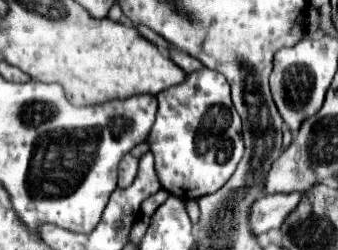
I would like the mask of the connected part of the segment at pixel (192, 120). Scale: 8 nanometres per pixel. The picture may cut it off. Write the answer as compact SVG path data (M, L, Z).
M200 69L186 75L186 81L160 91L158 115L150 131L150 151L156 159L156 173L162 187L188 201L218 191L236 171L242 155L242 123L230 99L230 87L220 73Z

